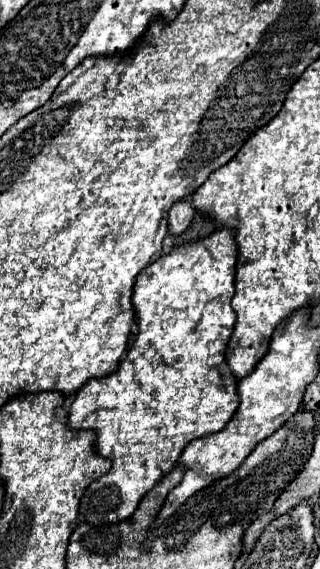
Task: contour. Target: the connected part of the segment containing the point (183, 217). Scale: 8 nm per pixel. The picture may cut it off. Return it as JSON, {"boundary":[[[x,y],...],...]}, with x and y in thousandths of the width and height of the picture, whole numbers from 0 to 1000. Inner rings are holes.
{"boundary":[[[559,351],[553,359],[541,359],[528,373],[528,411],[541,415],[572,411],[591,401],[603,380],[609,380],[609,366],[597,362],[597,351]]]}

